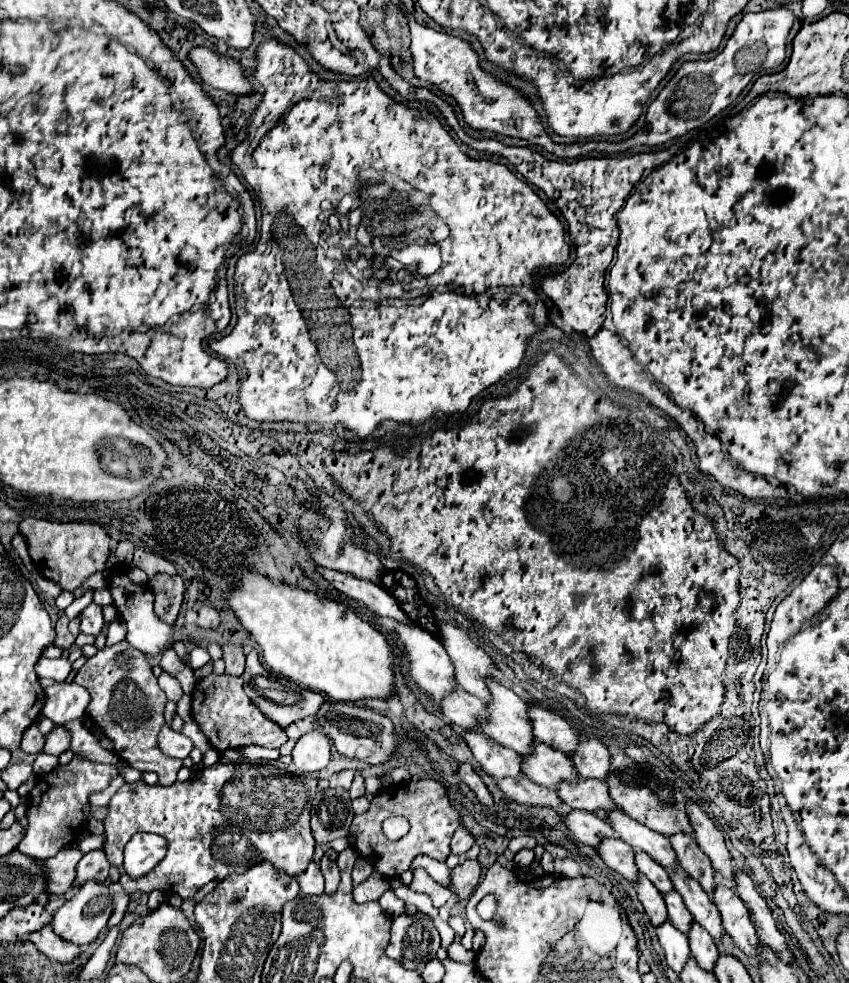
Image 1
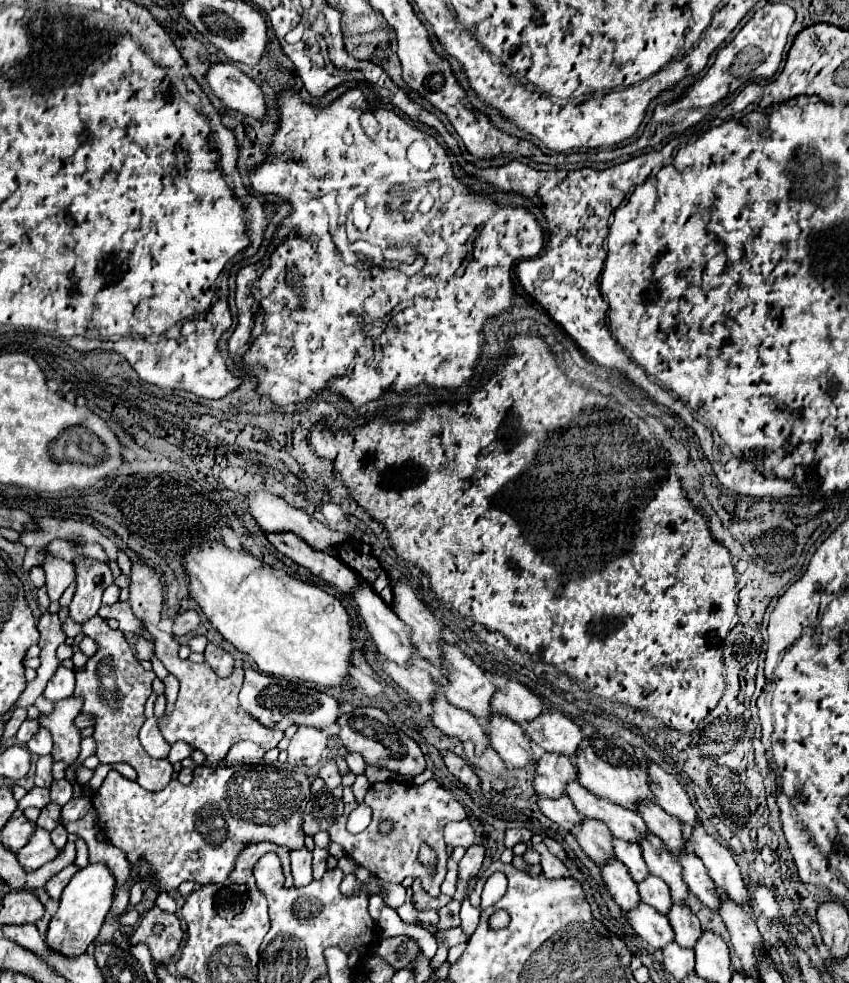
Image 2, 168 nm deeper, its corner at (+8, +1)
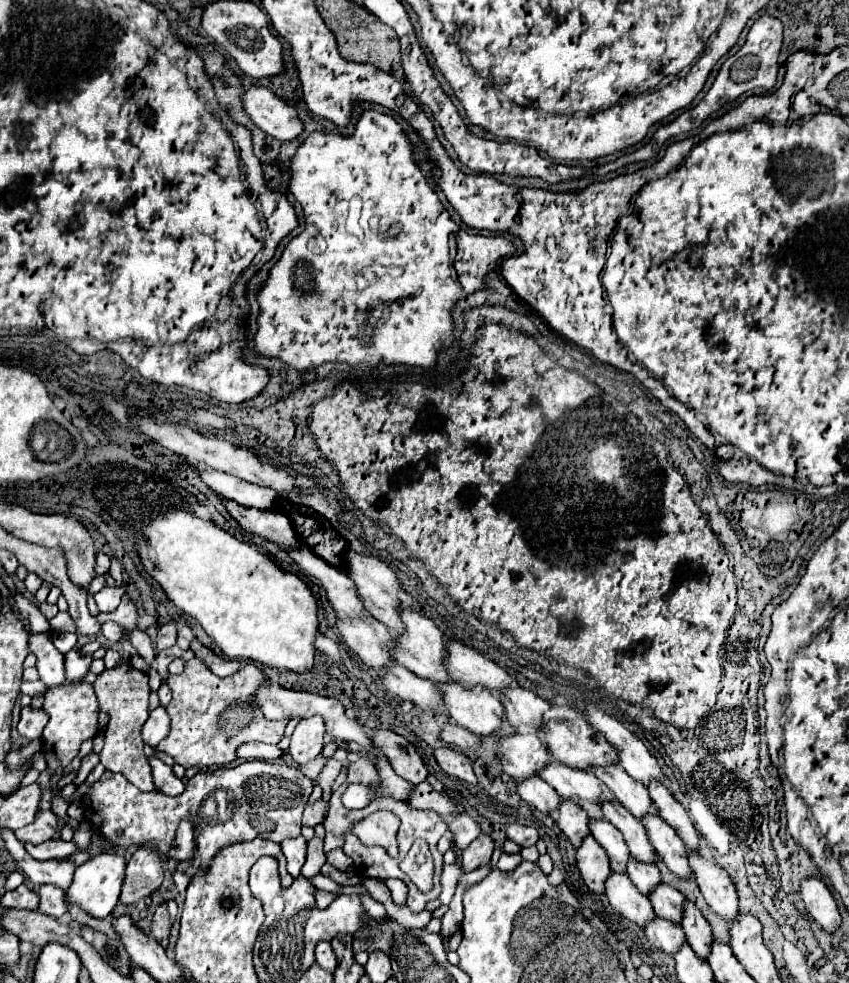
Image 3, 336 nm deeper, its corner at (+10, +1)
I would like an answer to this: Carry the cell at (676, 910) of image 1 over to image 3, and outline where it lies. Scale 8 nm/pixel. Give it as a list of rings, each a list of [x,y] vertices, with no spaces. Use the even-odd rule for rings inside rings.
[[[629,856],[629,862],[627,862],[627,876],[643,894],[649,894],[651,886],[657,886],[661,882],[659,868],[655,864],[637,862],[633,856]]]

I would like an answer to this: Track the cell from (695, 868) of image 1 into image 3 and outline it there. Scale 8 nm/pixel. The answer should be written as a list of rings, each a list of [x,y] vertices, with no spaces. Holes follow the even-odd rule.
[[[611,764],[605,768],[593,768],[593,774],[615,794],[615,798],[639,820],[643,814],[657,814],[647,788],[627,776],[627,772],[619,764]]]

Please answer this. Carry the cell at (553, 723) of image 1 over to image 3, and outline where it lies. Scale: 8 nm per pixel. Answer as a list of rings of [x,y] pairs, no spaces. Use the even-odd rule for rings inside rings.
[[[449,640],[445,644],[445,650],[445,670],[449,672],[451,680],[467,682],[467,686],[475,686],[475,682],[479,682],[487,686],[491,692],[503,690],[505,686],[513,684],[513,678],[503,668],[499,668],[489,658],[481,656],[477,650],[457,640]]]

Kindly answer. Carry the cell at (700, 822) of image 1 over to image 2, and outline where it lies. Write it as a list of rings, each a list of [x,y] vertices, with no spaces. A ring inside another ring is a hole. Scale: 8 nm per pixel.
[[[659,766],[649,768],[649,784],[653,784],[653,794],[655,800],[659,800],[661,808],[681,820],[683,826],[687,828],[697,828],[701,826],[701,820],[697,818],[697,812],[683,790],[683,786],[677,782],[675,776],[663,772]]]

